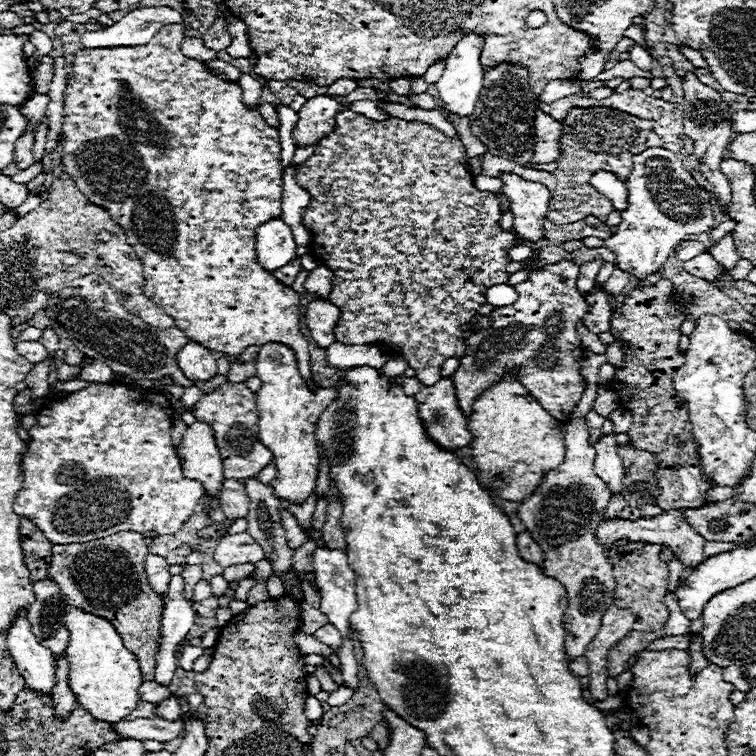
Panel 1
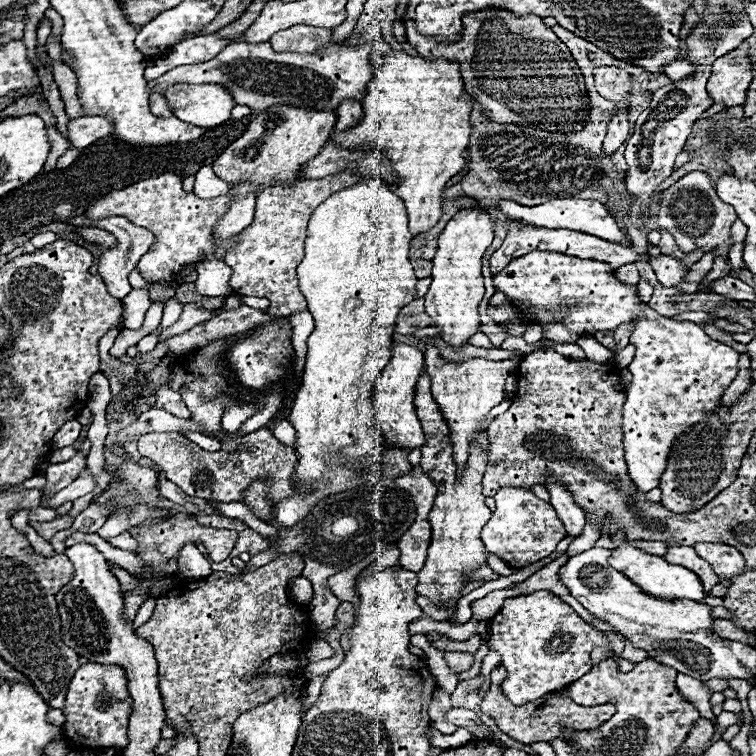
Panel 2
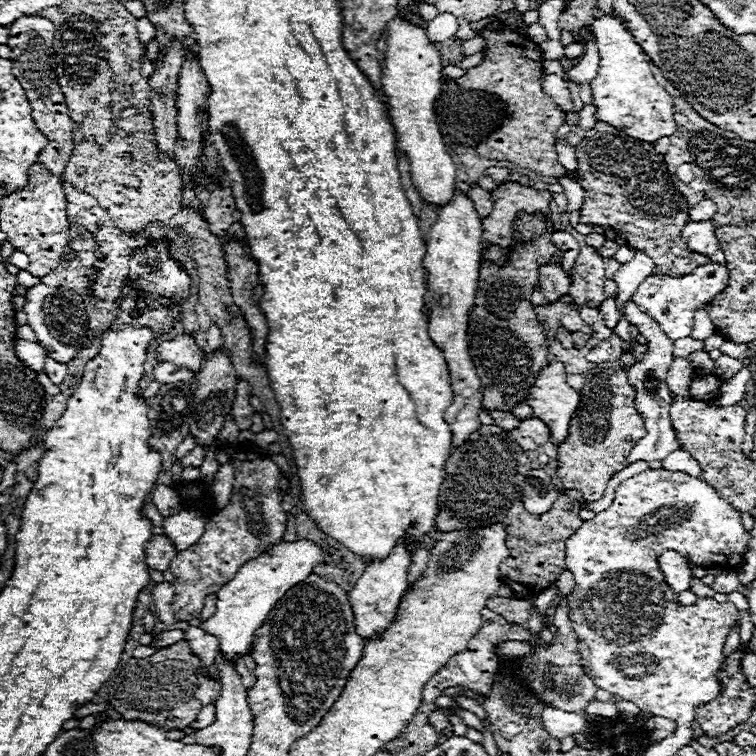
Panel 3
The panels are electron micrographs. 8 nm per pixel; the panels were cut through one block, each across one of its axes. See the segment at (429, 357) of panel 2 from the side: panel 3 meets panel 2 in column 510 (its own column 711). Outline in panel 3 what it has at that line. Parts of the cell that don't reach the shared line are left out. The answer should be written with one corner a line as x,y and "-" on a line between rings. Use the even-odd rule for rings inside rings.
704,350
692,352
692,354
688,356
688,360
690,360
690,364
694,366
694,370
696,370
698,374
712,374
714,360
710,358
710,354
708,354
708,352
704,352

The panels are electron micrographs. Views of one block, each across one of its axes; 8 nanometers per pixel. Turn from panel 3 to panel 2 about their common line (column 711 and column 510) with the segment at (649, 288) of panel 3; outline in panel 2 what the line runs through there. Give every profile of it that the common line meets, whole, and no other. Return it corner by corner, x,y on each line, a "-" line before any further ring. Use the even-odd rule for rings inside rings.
530,252
530,254
526,254
526,256
514,258
504,270
500,270
500,272
492,278
492,284
494,284
494,288
496,288
498,292
504,292
506,298
512,300
512,302
528,302
528,304
522,306
522,308
530,310
530,312
532,312
532,322
538,324
538,326
542,326
542,328
548,326
548,324
564,324
570,332
576,332
578,336
592,336
594,332
616,330
616,328
620,328
622,324
628,324
628,322
634,322
634,320
636,320
634,330
632,330
632,336
630,336
630,344
636,348
634,360
632,360
632,364
630,364
630,372
632,372
634,378
632,378
632,384
630,384
628,390
626,390
626,404
624,404
624,410
622,410
622,430
624,430
626,464
628,464
628,476
630,476
630,480
634,482
634,486
636,486
636,490
638,490
640,494
650,492
652,488
658,488
660,476
662,476
662,472
664,472
664,468
666,468
666,460
668,460
668,452
670,452
672,440
674,440
676,436
682,436
684,432
688,432
688,428
692,428
692,424
700,422
700,420
704,418
704,412
710,412
712,408
716,408
716,404
720,404
722,392
730,386
730,382
732,382
732,380
736,378
736,374
738,374
738,356
740,356
740,354
738,354
734,348
730,348
730,346
726,346
726,344
720,344
720,342
708,338
708,336
704,334
704,330
702,330
698,324
694,324
694,322
676,322
676,320
672,320
672,318
664,318
664,316
660,316
658,312
654,312
646,302
642,302
642,300
638,298
638,292
636,292
634,286
628,286
628,284
624,284
624,282
620,282
620,280
616,278
616,270
612,270
610,264
606,264
606,262
598,262
598,260
590,260
590,258
584,258
584,260
582,260
582,258
566,256
566,254
560,254
560,252

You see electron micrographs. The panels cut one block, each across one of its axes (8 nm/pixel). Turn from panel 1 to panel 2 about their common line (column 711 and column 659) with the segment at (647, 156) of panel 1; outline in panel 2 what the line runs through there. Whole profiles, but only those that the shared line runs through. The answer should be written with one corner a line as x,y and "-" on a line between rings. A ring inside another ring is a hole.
690,172
672,184
668,190
658,194
658,212
652,214
652,220
658,224
658,230
668,230
674,240
678,242
680,250
716,250
716,256
728,254
732,240
730,240
730,226
736,220
736,212
730,204
724,204
706,172

